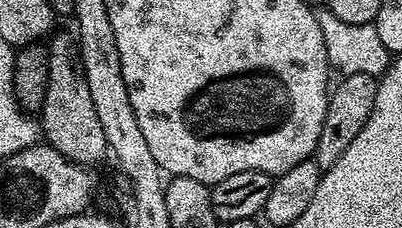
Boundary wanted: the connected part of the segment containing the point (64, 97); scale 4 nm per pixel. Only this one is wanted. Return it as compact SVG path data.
M70 31L58 32L50 37L47 48L49 86L45 90L41 109L41 136L74 164L95 166L91 164L97 163L103 155L106 157L109 152L105 130L101 130L101 121L97 119L97 110L93 107L92 96L89 95L89 82L85 82L85 70L79 57L76 37Z

